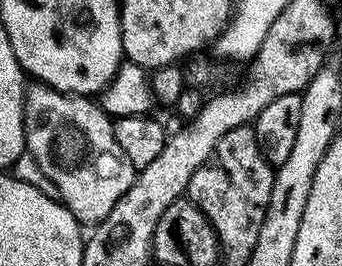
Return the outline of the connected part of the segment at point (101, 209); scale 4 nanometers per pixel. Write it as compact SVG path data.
M32 83L27 86L24 94L24 143L26 152L34 155L38 167L54 183L55 196L81 223L99 223L110 215L114 203L126 195L130 183L134 183L138 172L122 147L118 147L118 139L114 139L113 118L109 117L91 96L75 93L60 93L48 85Z

